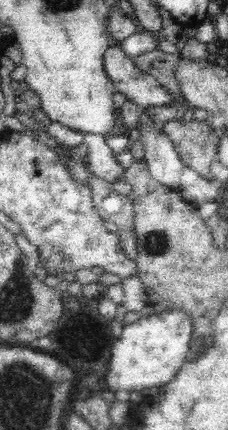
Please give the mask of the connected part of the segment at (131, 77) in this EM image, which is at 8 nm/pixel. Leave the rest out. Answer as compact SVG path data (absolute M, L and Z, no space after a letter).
M118 42L110 45L104 54L104 69L114 83L114 92L122 92L126 100L134 101L139 108L154 106L181 107L185 97L176 99L174 93L166 91L150 73L136 67L133 58Z

